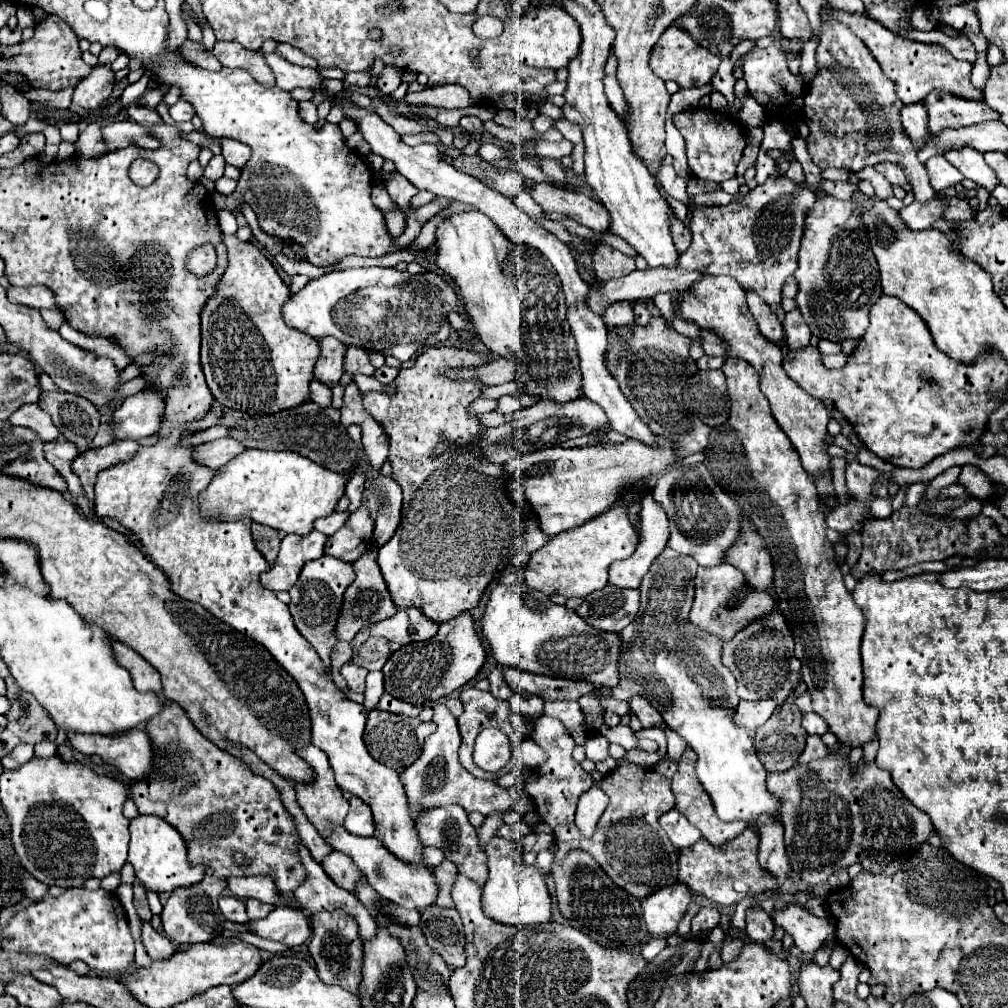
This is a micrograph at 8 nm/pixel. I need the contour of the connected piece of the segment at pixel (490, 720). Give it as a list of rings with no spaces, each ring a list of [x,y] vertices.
[[[478,688],[462,690],[462,692],[460,692],[460,700],[462,700],[462,704],[464,704],[464,712],[462,712],[462,716],[458,718],[458,728],[460,728],[460,734],[462,734],[460,762],[462,762],[474,776],[486,778],[486,780],[496,780],[496,778],[500,778],[500,776],[506,772],[506,768],[502,768],[500,772],[486,772],[486,770],[478,768],[478,766],[472,762],[472,746],[474,746],[476,734],[478,734],[480,730],[488,728],[488,726],[500,728],[504,734],[508,734],[510,740],[514,740],[514,744],[516,744],[516,738],[522,740],[522,736],[514,730],[514,726],[512,726],[512,722],[510,722],[510,702],[508,702],[508,700],[498,700],[498,698],[492,696],[490,692],[482,692],[482,690],[478,690]]]

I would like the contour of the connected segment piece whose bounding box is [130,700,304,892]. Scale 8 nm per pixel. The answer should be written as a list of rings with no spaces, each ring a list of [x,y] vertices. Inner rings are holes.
[[[166,700],[164,710],[148,720],[146,724],[148,736],[154,742],[156,750],[156,774],[146,778],[144,782],[132,784],[132,800],[138,806],[140,814],[156,814],[170,822],[188,844],[188,860],[192,864],[208,864],[208,874],[216,878],[230,878],[230,876],[268,876],[272,870],[276,872],[274,884],[278,892],[292,892],[304,880],[304,868],[300,866],[300,858],[296,856],[296,828],[290,814],[284,810],[280,802],[278,790],[272,786],[270,780],[252,774],[240,760],[232,754],[220,750],[214,742],[206,736],[196,732],[192,720],[186,712],[176,704]],[[234,852],[244,852],[248,858],[246,866],[236,866],[232,862]]]

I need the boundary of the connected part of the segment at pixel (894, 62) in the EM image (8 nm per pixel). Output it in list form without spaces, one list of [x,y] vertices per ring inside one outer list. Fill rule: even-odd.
[[[834,12],[834,16],[844,22],[858,38],[864,40],[872,56],[882,66],[884,74],[896,84],[898,98],[904,104],[922,104],[924,96],[928,96],[932,90],[944,90],[948,94],[956,94],[956,98],[968,98],[976,100],[978,104],[984,104],[984,90],[976,88],[970,80],[972,76],[972,62],[956,60],[948,50],[934,44],[922,44],[916,40],[906,40],[902,36],[892,34],[884,26],[880,26],[876,20],[868,18],[866,14],[848,14],[848,12]]]

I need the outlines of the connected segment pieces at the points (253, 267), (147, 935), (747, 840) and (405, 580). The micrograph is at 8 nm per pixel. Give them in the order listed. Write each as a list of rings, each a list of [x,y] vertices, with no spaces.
[[[222,234],[228,250],[228,266],[216,284],[216,294],[208,298],[200,314],[202,320],[202,370],[216,402],[230,410],[250,414],[274,414],[308,400],[308,384],[314,378],[314,364],[320,354],[318,340],[290,328],[282,318],[282,306],[290,298],[288,286],[278,276],[272,262],[252,242]]]
[[[148,922],[142,924],[142,942],[144,942],[144,948],[152,960],[170,958],[170,954],[176,948],[174,942],[170,942],[164,934],[156,932]]]
[[[746,828],[726,846],[712,846],[700,838],[694,846],[682,848],[678,852],[678,882],[684,882],[694,894],[706,896],[716,904],[736,904],[746,896],[778,890],[776,878],[758,864],[758,836],[752,828]]]
[[[396,530],[390,542],[386,542],[378,550],[378,566],[398,608],[414,604],[434,622],[446,622],[448,618],[454,618],[460,612],[474,608],[488,584],[492,582],[492,574],[472,574],[472,578],[420,578],[412,574],[412,570],[408,570],[408,566],[400,562],[400,530]]]

